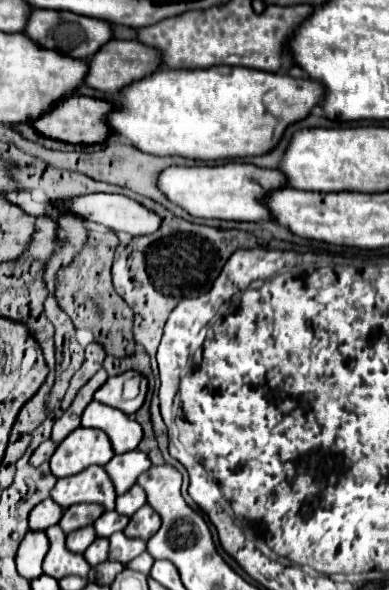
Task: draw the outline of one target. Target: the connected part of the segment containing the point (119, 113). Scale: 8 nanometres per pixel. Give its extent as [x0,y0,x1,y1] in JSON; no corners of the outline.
[110,66,324,160]

